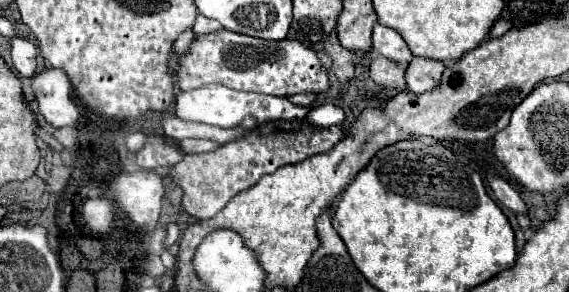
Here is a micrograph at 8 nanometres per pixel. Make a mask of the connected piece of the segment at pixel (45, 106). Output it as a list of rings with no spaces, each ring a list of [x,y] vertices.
[[[45,68],[33,76],[35,100],[39,104],[39,112],[53,126],[69,126],[75,120],[75,104],[71,100],[71,82],[67,74],[59,68]]]

